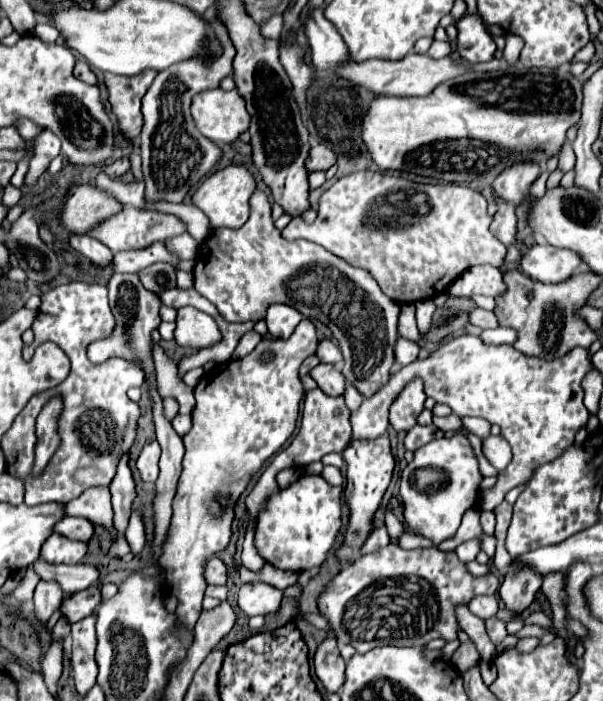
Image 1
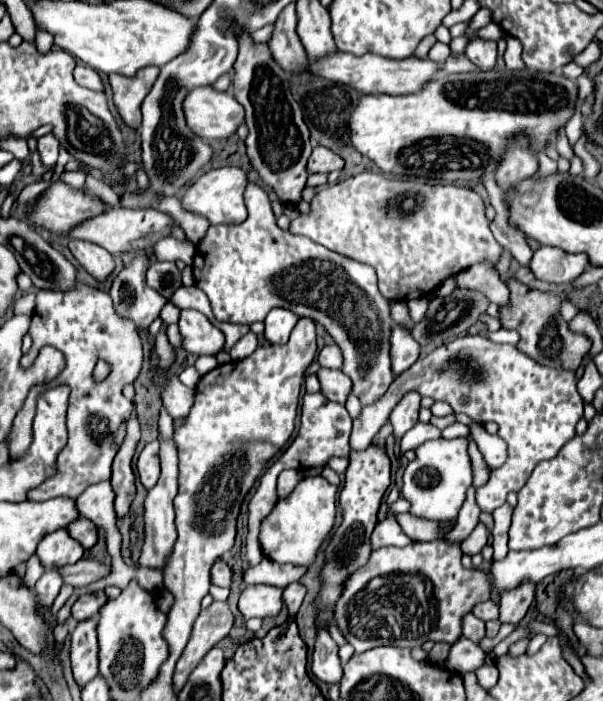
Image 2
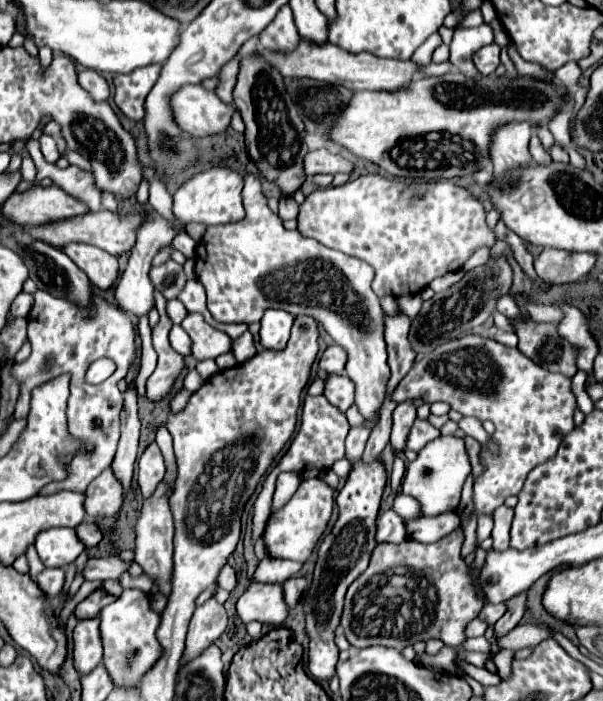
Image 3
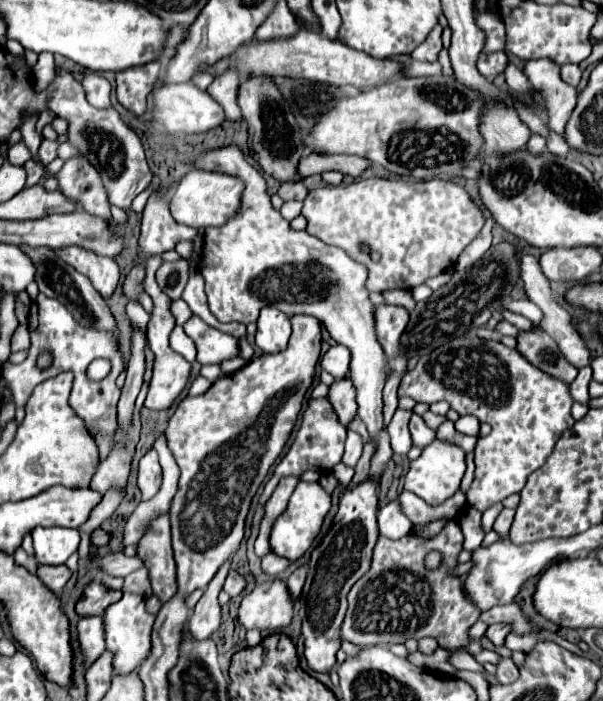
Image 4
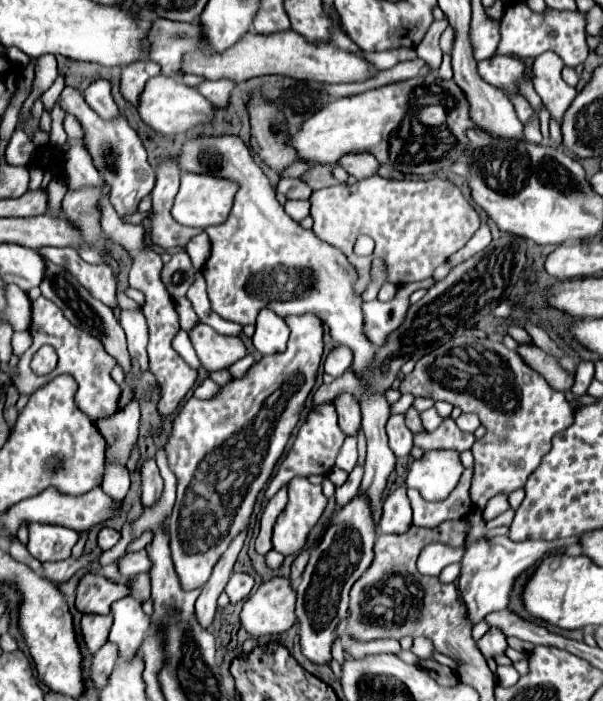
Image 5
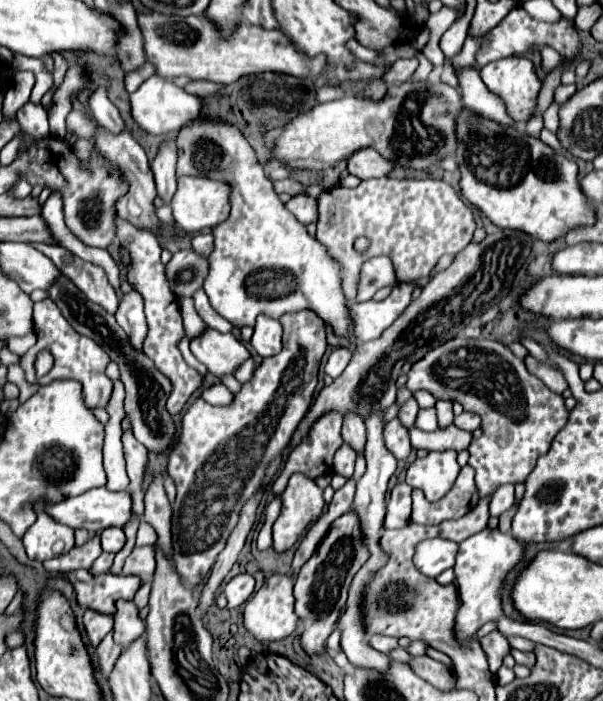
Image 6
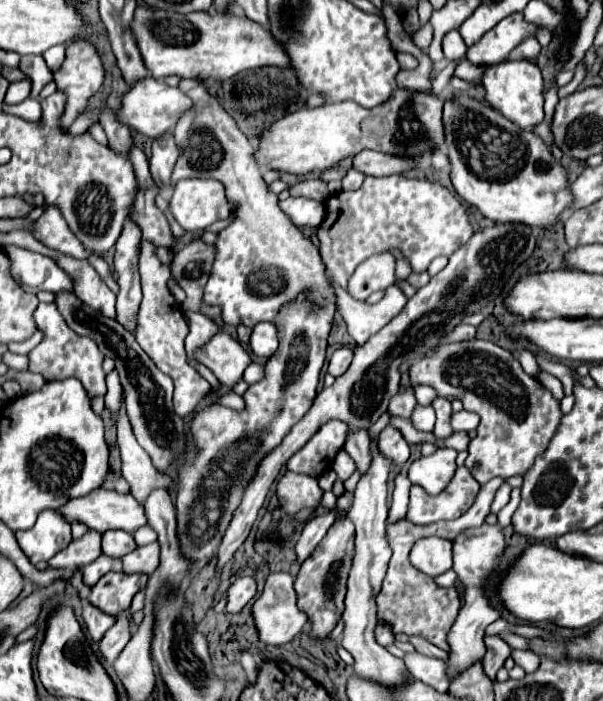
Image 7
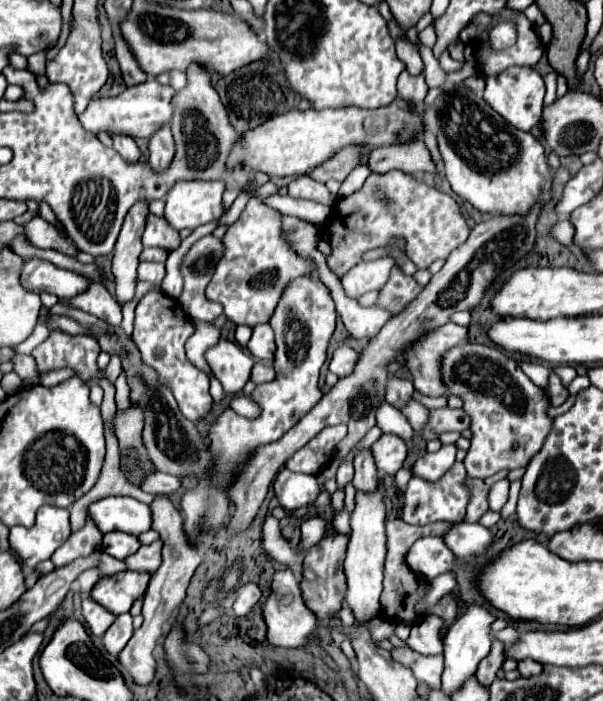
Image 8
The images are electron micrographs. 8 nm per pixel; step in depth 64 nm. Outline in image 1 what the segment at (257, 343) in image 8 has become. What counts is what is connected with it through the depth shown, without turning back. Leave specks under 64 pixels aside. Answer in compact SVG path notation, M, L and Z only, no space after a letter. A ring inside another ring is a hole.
M272 304L266 314L266 324L268 324L268 334L272 338L286 340L294 332L296 324L302 320L300 312L294 312L294 308L286 304Z

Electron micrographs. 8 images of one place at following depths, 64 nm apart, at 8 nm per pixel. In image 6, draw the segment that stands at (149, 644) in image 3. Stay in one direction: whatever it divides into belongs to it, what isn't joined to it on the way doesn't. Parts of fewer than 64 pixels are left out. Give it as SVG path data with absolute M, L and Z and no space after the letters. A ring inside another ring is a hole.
M120 600L116 604L116 614L114 614L114 638L126 648L144 630L146 630L146 626L138 618L138 610L136 610L134 602Z

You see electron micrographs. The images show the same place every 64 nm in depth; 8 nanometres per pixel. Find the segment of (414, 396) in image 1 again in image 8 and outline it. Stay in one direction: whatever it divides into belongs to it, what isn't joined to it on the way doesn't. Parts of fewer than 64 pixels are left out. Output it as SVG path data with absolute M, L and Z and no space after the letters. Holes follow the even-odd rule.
M384 434L374 446L372 446L372 456L376 462L376 468L384 474L396 476L396 472L402 468L406 460L406 444L402 438Z

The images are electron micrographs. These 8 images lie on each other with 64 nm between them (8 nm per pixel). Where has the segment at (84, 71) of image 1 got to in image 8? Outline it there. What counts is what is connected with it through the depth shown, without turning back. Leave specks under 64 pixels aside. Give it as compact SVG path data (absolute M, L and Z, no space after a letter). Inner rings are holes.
M112 136L114 140L114 150L130 164L136 164L140 160L140 150L132 138L126 136Z

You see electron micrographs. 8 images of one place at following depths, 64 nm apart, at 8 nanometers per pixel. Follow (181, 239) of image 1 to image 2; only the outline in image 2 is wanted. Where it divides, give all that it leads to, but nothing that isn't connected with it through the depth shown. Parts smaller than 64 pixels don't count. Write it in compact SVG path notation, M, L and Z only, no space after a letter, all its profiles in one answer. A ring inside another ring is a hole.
M168 236L162 238L156 244L156 258L162 260L178 260L186 256L186 264L192 264L192 256L194 256L194 244L192 242L178 242L176 238Z

